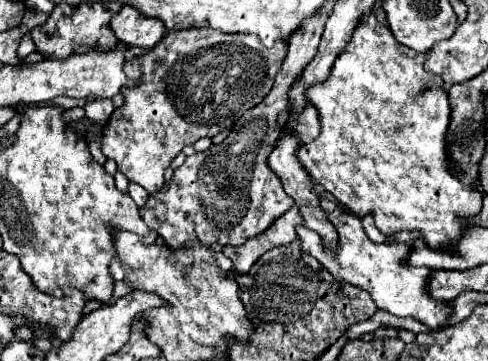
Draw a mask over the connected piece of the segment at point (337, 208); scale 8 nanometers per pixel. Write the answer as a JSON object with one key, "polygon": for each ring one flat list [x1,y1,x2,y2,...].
{"polygon":[[321,197,321,203,329,215,329,221,337,227,339,245,335,253,325,251,317,233,301,225,297,227,297,237,303,241,305,253,313,255,337,281,345,281,365,289,379,309,385,309,397,317,413,317,423,325,427,325,429,329,441,329,447,325,453,307,447,301,439,301,429,295,429,277,433,271,429,267,407,265,407,257,411,255,413,245,397,243,397,241,387,241,383,245,377,245,365,235,361,219,355,213,351,213,341,203,327,197]]}

